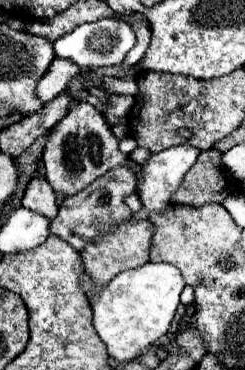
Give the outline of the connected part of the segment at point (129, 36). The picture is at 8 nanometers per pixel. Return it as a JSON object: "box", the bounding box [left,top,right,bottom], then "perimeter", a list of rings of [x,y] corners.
{"box":[54,18,136,67],"perimeter":[[[102,18],[96,22],[80,24],[66,36],[60,36],[60,40],[54,42],[54,50],[58,58],[74,60],[80,67],[87,66],[114,66],[124,60],[128,50],[136,44],[136,34],[132,26],[122,18]]]}

